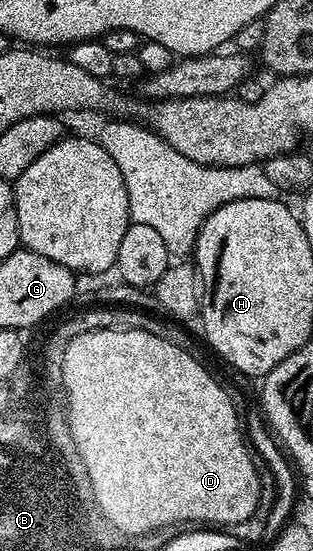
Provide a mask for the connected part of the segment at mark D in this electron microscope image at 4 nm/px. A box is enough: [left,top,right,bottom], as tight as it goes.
[60,327,261,532]

